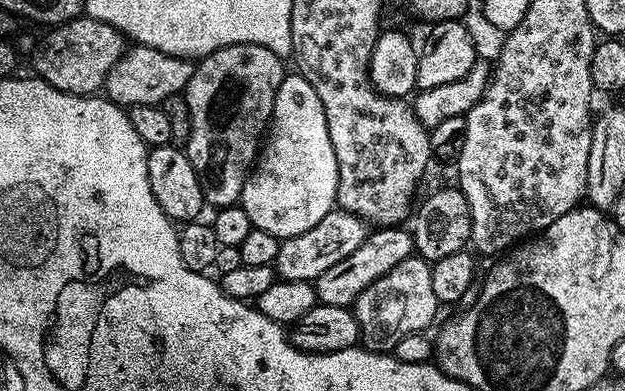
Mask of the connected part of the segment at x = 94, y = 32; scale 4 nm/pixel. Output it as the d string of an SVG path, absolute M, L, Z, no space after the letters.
M88 17L68 19L65 23L56 24L50 31L53 32L45 40L40 40L35 52L36 74L63 93L96 96L126 53L126 36L111 25Z

